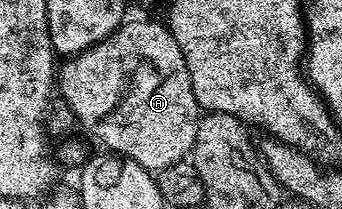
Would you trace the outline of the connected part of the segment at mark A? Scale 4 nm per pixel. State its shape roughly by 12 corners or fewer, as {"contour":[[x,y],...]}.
{"contour":[[132,20],[65,59],[58,92],[155,174],[202,109],[172,32]]}

